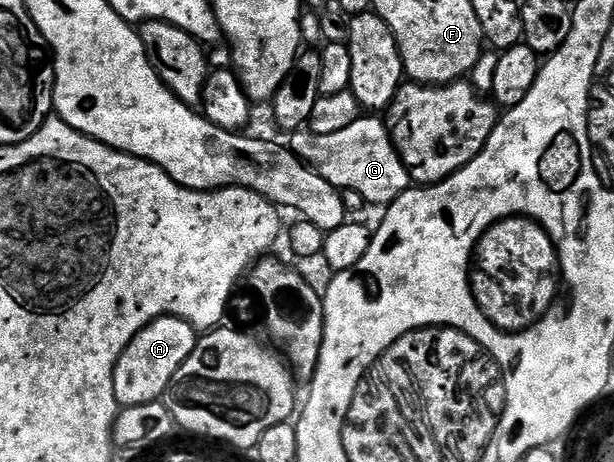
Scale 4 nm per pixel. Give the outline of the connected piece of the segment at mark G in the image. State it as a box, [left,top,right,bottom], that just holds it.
[289,114,413,204]

